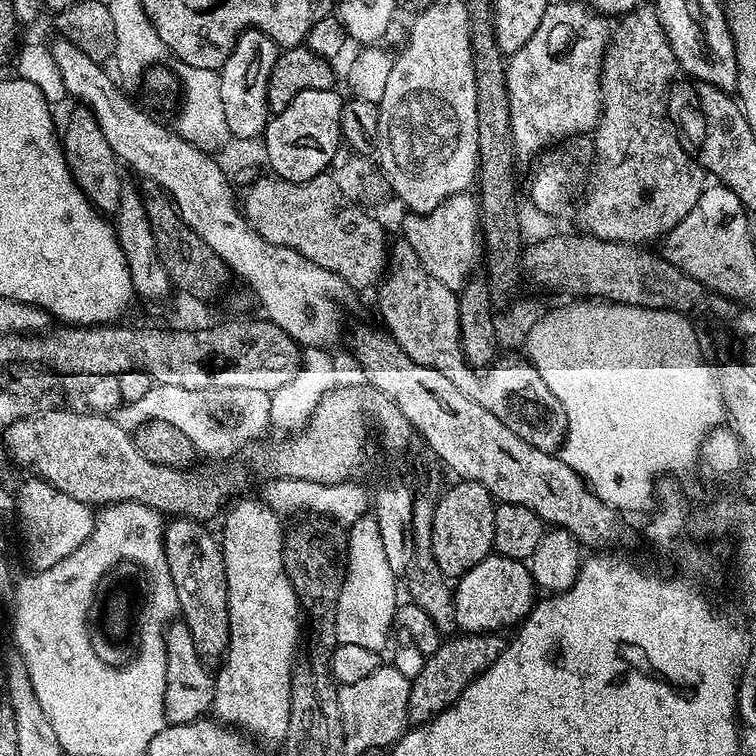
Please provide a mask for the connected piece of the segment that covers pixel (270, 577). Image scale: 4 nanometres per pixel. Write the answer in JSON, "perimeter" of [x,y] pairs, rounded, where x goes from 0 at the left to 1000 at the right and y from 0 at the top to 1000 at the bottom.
{"perimeter":[[[348,660],[316,661],[294,683],[296,709],[294,708],[291,714],[291,726],[296,734],[302,776],[304,844],[302,858],[288,878],[291,890],[287,888],[283,894],[286,906],[279,940],[292,958],[306,960],[340,980],[351,979],[354,984],[370,987],[374,985],[378,966],[384,960],[384,918],[389,898],[386,876],[392,849],[396,841],[397,845],[399,841],[399,806],[389,786],[389,775],[376,753],[378,698],[377,694],[370,694],[372,684],[361,672],[356,672]]]}

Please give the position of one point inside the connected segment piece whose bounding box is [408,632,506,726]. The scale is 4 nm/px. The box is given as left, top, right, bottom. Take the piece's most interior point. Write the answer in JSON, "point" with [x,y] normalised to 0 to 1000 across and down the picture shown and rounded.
{"point":[603,877]}

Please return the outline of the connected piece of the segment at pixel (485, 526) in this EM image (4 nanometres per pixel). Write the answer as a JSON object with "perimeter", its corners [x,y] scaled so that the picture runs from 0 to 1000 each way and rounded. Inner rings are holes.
{"perimeter":[[[608,635],[599,646],[589,644],[582,652],[582,663],[574,675],[574,701],[571,702],[571,726],[574,728],[574,743],[579,743],[579,754],[594,765],[607,765],[616,761],[632,743],[638,743],[644,735],[652,734],[653,726],[653,680],[657,663],[632,638]]]}

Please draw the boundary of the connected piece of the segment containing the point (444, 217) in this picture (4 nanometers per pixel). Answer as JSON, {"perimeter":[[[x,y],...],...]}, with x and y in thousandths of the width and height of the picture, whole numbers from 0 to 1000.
{"perimeter":[[[619,257],[597,259],[591,270],[582,270],[573,280],[540,283],[536,287],[533,316],[550,332],[550,340],[558,347],[561,356],[574,362],[574,368],[579,368],[585,378],[607,388],[628,361],[624,358],[630,354],[630,343],[634,345],[638,339],[631,266]]]}

